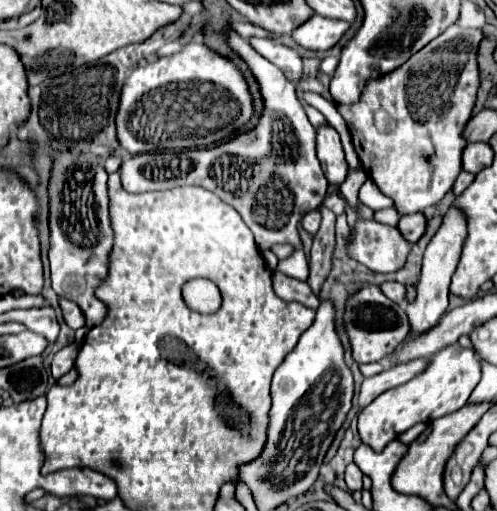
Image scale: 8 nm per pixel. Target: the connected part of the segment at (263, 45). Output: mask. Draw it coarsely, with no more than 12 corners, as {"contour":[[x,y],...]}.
{"contour":[[252,38],[250,46],[276,64],[292,84],[302,78],[302,58],[274,40]]}

